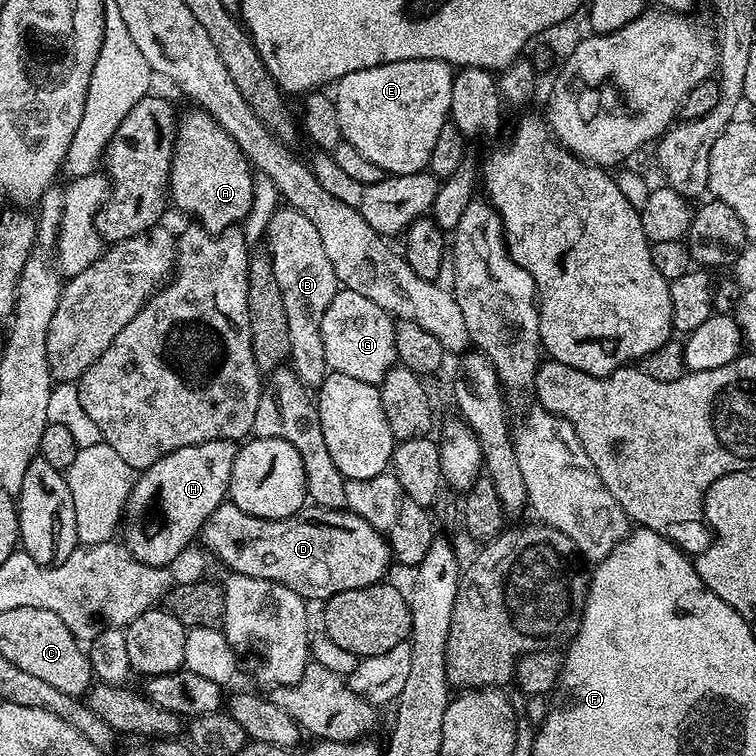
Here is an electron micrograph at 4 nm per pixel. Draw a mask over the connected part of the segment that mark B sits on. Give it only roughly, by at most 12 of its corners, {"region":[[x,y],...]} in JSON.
{"region":[[283,207],[266,248],[282,289],[290,366],[316,390],[329,373],[322,314],[338,281],[314,222]]}

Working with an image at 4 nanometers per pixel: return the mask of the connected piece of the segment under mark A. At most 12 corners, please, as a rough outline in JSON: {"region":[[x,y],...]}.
{"region":[[207,111],[177,121],[173,205],[219,234],[254,202],[245,152]]}

